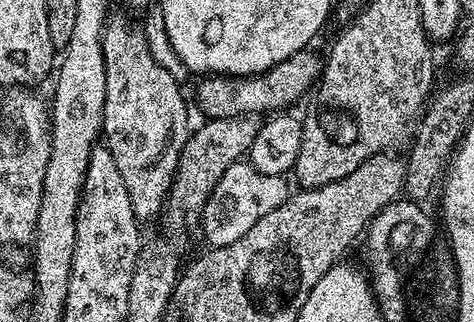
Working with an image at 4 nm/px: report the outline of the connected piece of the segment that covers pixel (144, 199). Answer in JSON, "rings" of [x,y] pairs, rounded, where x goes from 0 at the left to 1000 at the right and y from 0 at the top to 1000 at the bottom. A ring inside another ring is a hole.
{"rings":[[[238,53],[224,68],[213,152],[217,202],[226,220],[226,301],[213,379],[217,432],[234,488],[243,488],[243,512],[251,512],[251,537],[259,537],[259,575],[268,575],[285,674],[293,686],[329,683],[357,602],[380,469],[403,416],[399,345],[390,335],[388,301],[382,298],[384,261],[369,239],[361,239],[361,227],[352,227],[352,214],[344,214],[344,202],[327,189],[327,177],[319,177],[304,93],[295,81],[272,84],[264,59]]]}

